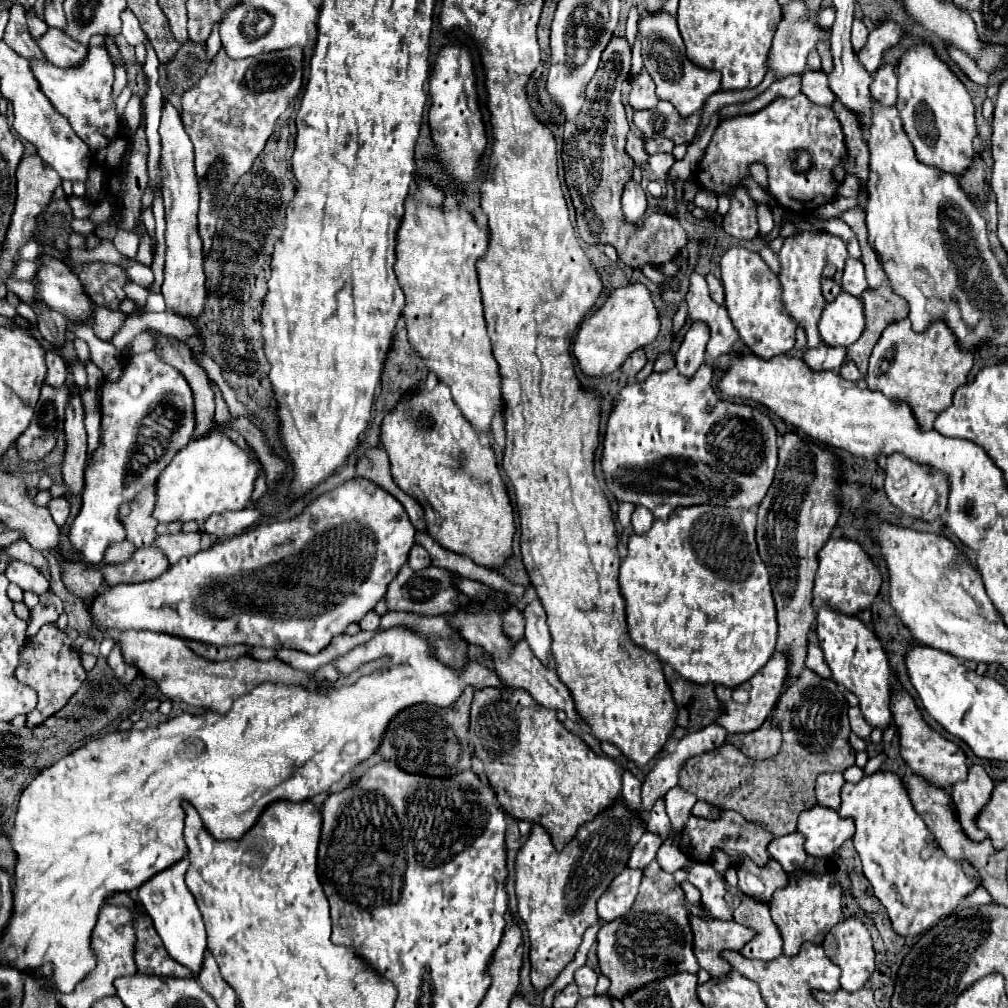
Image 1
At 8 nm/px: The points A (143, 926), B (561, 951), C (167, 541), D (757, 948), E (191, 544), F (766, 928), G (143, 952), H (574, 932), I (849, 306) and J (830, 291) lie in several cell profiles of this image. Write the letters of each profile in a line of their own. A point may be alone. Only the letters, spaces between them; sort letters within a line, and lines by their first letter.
A G
B H
C E
D F
I
J

